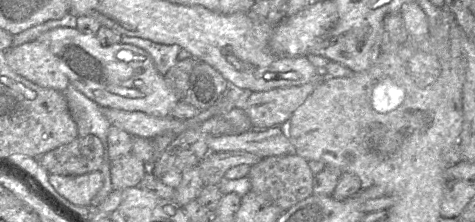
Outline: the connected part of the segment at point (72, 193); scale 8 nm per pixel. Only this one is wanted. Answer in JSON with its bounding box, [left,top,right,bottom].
[49,170,103,206]

